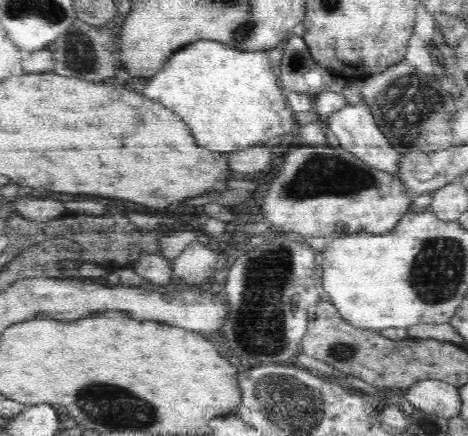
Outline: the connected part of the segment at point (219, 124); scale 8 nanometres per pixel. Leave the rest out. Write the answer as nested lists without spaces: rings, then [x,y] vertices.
[[[200,40],[172,53],[160,71],[159,75],[155,75],[147,83],[145,97],[159,101],[175,115],[179,115],[181,121],[193,131],[199,147],[219,153],[231,153],[249,149],[253,145],[274,144],[280,135],[294,132],[294,112],[283,97],[283,89],[265,50],[236,50],[222,42]]]

